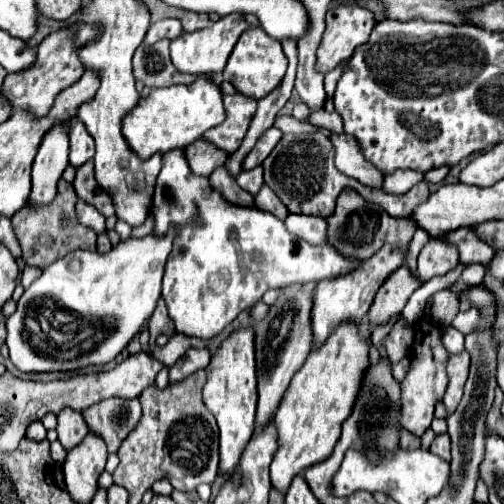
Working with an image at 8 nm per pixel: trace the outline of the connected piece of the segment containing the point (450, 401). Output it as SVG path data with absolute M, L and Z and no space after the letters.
M463 350L461 354L449 354L449 358L447 358L449 384L447 384L447 390L443 396L443 404L447 408L447 414L451 414L457 408L457 404L461 402L467 372L469 372L469 352Z

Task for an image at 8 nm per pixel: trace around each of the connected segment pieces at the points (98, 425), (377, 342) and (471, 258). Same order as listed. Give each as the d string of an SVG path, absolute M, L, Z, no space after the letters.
M107 398L105 402L97 402L83 412L83 418L91 432L99 434L109 452L117 452L121 440L135 428L141 418L139 400L121 400Z
M394 316L387 324L377 326L372 330L371 340L375 347L378 349L380 357L386 358L387 353L385 349L381 346L381 342L383 338L387 336L387 334L391 331L393 324L395 324L396 320L398 320L399 316Z
M461 228L455 232L457 232L457 236L455 236L457 244L455 246L459 248L461 262L465 262L465 264L487 264L493 258L495 250L489 244L481 242L481 238L477 238L471 228Z

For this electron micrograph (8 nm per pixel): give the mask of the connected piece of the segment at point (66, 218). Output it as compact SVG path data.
M61 180L57 184L57 196L53 198L53 202L43 204L43 206L29 202L17 214L11 216L13 230L23 248L23 260L27 264L47 268L51 262L55 262L57 258L65 256L71 250L77 250L77 248L95 250L97 234L95 230L89 230L87 226L79 224L75 216L75 202L77 202L77 194L73 190L73 184Z

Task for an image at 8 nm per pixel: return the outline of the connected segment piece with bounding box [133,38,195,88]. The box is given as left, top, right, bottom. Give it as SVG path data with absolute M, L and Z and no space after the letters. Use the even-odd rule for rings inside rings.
M159 40L153 46L141 44L133 58L133 74L149 88L163 88L173 84L189 84L195 80L191 74L175 70L169 58L169 40Z

